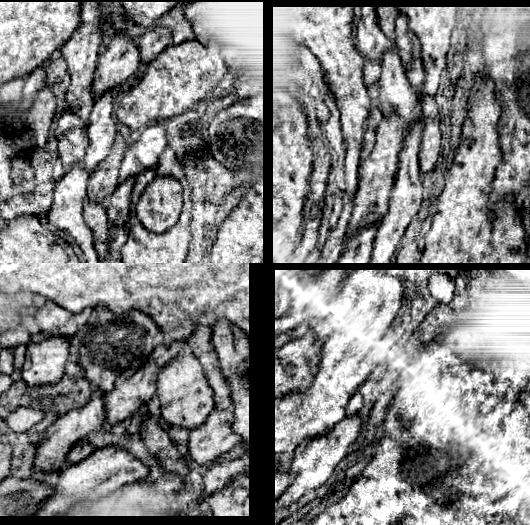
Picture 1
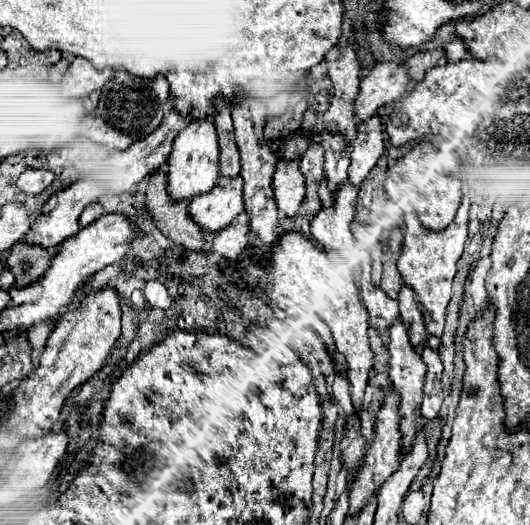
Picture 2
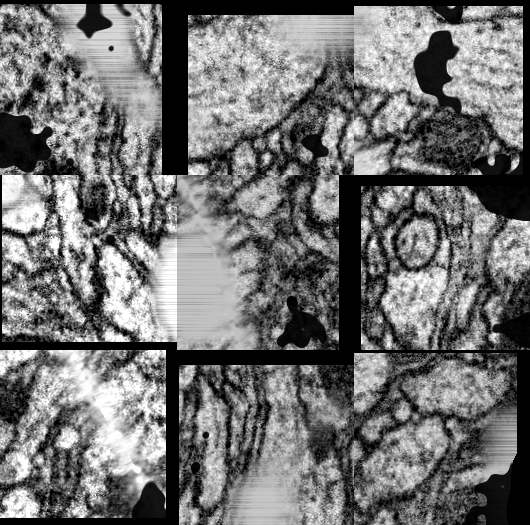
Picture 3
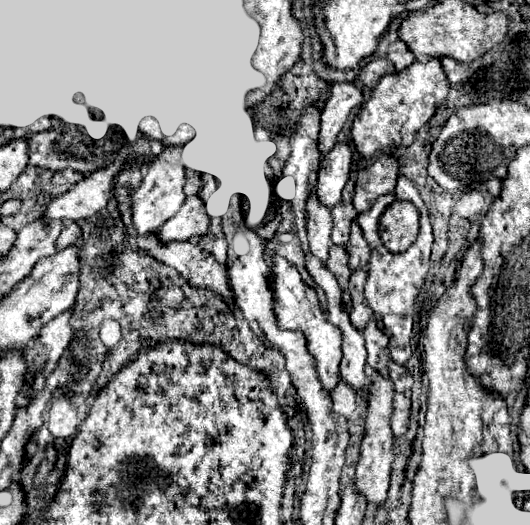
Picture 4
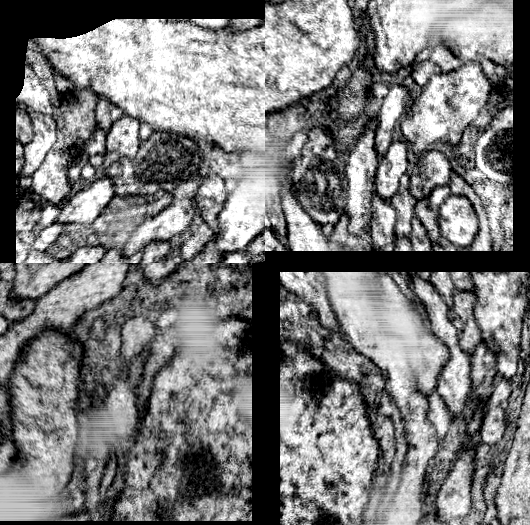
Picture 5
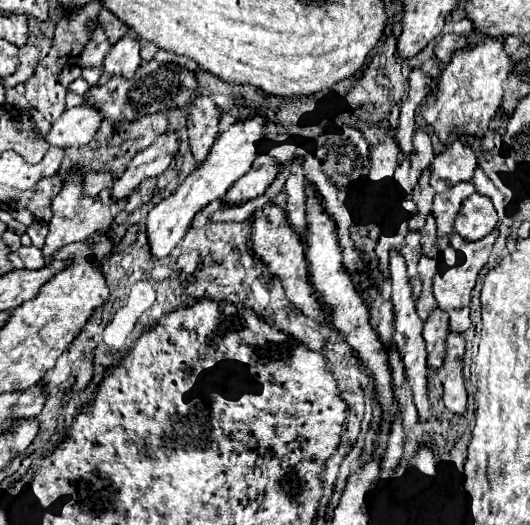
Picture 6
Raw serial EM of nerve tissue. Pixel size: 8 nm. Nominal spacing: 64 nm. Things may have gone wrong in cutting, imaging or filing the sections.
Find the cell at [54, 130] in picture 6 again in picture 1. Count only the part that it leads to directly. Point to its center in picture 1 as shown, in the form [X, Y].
[45, 361]

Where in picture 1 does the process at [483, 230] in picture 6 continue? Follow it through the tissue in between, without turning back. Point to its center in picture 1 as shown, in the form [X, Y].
[161, 206]

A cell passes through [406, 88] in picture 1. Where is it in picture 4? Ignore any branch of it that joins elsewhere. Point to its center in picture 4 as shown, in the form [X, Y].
[373, 472]

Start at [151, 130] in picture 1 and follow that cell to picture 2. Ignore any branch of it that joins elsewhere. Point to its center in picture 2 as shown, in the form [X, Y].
[412, 171]

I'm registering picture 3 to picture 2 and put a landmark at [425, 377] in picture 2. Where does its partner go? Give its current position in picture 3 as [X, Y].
[229, 417]

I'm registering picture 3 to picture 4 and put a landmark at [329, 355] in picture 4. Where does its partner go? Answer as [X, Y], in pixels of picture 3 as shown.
[145, 14]

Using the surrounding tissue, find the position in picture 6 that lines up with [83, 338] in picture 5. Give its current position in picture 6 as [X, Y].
[105, 284]

